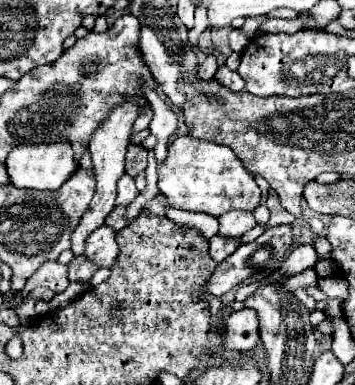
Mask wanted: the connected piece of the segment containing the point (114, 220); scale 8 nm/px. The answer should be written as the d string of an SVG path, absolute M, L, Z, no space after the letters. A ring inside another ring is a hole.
M117 207L113 209L111 213L107 216L107 221L105 221L109 227L113 227L115 231L119 231L121 227L125 227L125 207Z

